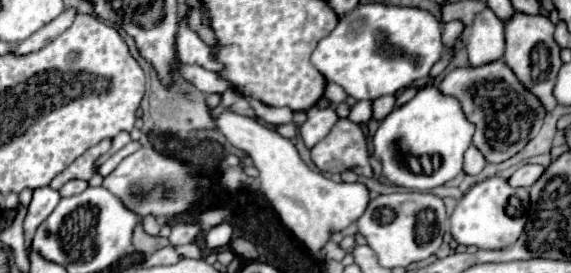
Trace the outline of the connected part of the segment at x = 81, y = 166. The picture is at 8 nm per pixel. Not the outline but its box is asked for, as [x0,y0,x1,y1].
[50,139,112,189]

